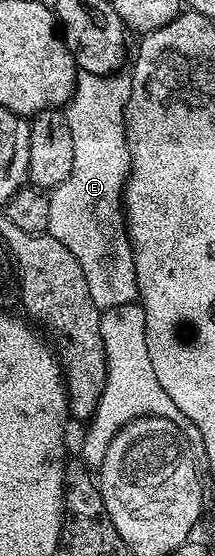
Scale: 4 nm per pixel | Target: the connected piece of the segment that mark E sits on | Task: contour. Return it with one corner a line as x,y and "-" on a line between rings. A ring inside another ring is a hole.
76,75
75,92
65,108
73,134
73,168
65,182
49,192
47,232
77,258
89,286
89,298
101,310
134,304
139,294
123,214
123,185
131,175
130,103
131,82
126,75

